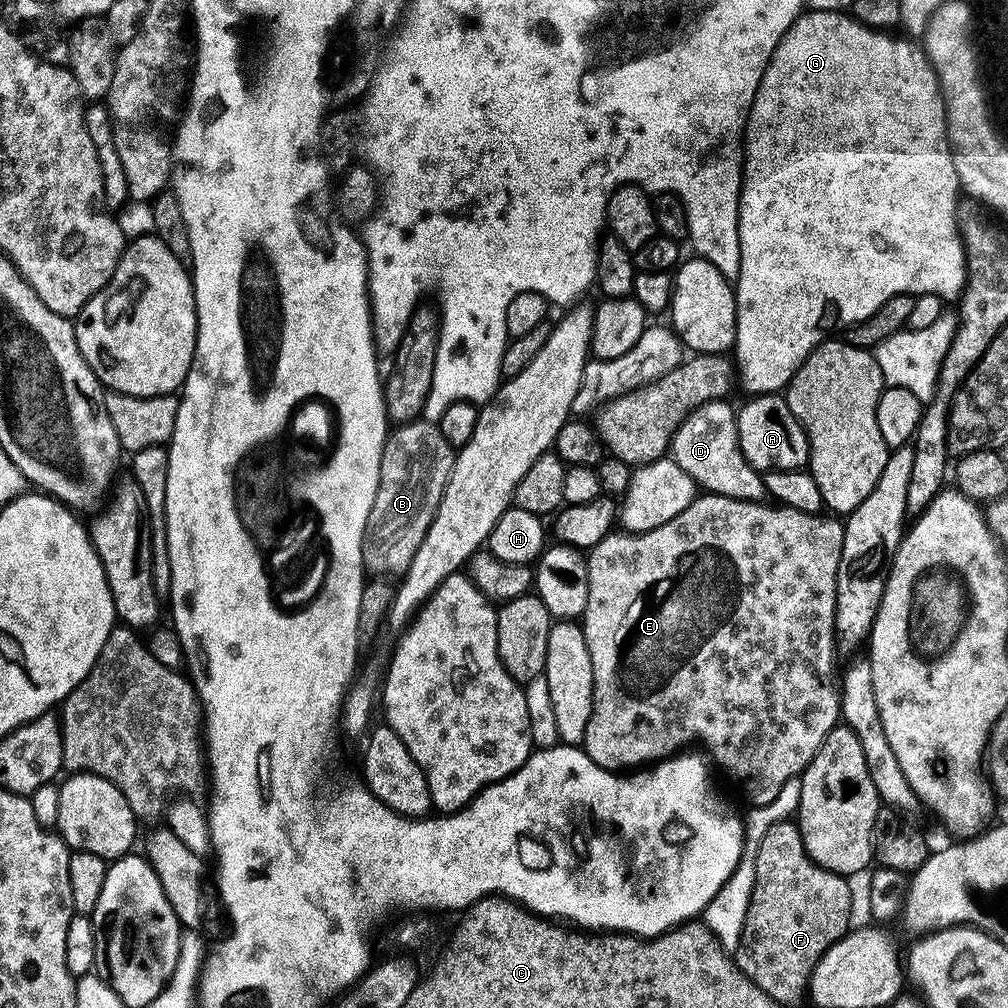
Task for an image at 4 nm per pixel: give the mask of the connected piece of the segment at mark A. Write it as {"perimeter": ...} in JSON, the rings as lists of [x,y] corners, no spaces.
{"perimeter":[[[780,394],[758,396],[747,401],[744,409],[739,409],[737,420],[738,438],[740,439],[741,454],[754,471],[761,474],[770,472],[799,472],[809,467],[811,446],[808,441],[807,430],[800,424],[798,418],[791,413],[785,397]]]}

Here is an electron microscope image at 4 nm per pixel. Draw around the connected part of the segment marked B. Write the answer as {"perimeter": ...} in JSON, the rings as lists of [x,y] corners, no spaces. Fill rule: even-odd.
{"perimeter":[[[417,422],[397,427],[389,435],[384,447],[378,496],[374,498],[374,510],[370,510],[370,522],[366,526],[364,535],[364,571],[369,577],[403,577],[414,562],[414,554],[418,554],[418,546],[422,546],[438,514],[438,506],[442,506],[442,498],[446,494],[446,486],[452,477],[458,452],[443,437],[440,427],[435,423],[424,423]]]}

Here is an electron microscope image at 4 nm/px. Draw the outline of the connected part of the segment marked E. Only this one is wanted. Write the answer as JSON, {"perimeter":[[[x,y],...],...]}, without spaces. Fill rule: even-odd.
{"perimeter":[[[704,494],[704,495],[701,495],[701,496],[700,496],[700,497],[699,497],[699,498],[697,498],[697,500],[696,500],[696,501],[695,501],[695,502],[694,502],[694,503],[692,503],[692,504],[691,504],[691,506],[689,506],[689,508],[688,508],[688,509],[686,509],[686,511],[684,511],[684,512],[683,512],[683,513],[682,513],[682,514],[678,514],[678,518],[674,518],[674,522],[670,522],[670,523],[669,523],[669,524],[667,524],[667,525],[666,525],[666,526],[662,526],[662,527],[661,527],[661,528],[659,528],[659,529],[658,529],[658,530],[654,530],[654,531],[653,531],[653,532],[646,532],[646,533],[643,533],[643,534],[613,534],[613,535],[610,535],[610,536],[608,536],[608,537],[607,537],[607,538],[606,538],[606,539],[604,539],[604,541],[602,541],[602,542],[601,542],[601,543],[600,543],[600,545],[598,545],[598,546],[597,546],[597,547],[596,547],[596,548],[594,548],[594,549],[591,549],[591,551],[589,551],[589,552],[588,552],[588,553],[587,553],[587,556],[586,556],[586,559],[587,559],[587,561],[588,561],[588,573],[589,573],[589,574],[590,574],[590,602],[589,602],[589,603],[588,603],[588,605],[587,605],[587,606],[586,606],[586,610],[585,610],[585,611],[584,611],[584,615],[583,615],[583,617],[582,617],[582,627],[583,627],[583,630],[584,630],[584,637],[585,637],[585,638],[586,638],[586,642],[587,642],[587,643],[588,643],[588,649],[589,649],[589,650],[590,650],[590,658],[591,658],[591,659],[592,659],[592,661],[593,661],[593,662],[594,662],[594,710],[593,710],[593,711],[592,711],[592,713],[591,713],[591,714],[590,714],[590,726],[586,726],[586,738],[585,738],[585,739],[584,739],[584,742],[583,742],[583,745],[582,745],[582,748],[583,748],[583,751],[585,751],[585,752],[587,752],[587,754],[588,754],[588,757],[589,757],[589,758],[591,758],[591,760],[593,760],[593,762],[594,762],[594,763],[596,763],[596,764],[597,764],[597,765],[598,765],[598,766],[602,766],[602,767],[603,767],[603,768],[607,768],[607,769],[609,769],[609,770],[636,770],[636,769],[639,769],[639,768],[640,768],[640,767],[641,767],[641,766],[652,766],[652,765],[655,765],[655,764],[656,764],[656,763],[657,763],[657,762],[663,762],[663,761],[665,761],[665,760],[671,760],[671,759],[672,759],[672,757],[673,757],[673,756],[675,756],[675,755],[677,755],[677,754],[680,754],[680,753],[683,753],[683,752],[684,752],[684,751],[685,751],[685,750],[688,750],[688,749],[691,749],[691,748],[688,748],[688,747],[690,747],[690,746],[691,746],[691,744],[705,744],[705,746],[706,746],[706,747],[708,747],[708,752],[709,752],[709,753],[708,753],[708,752],[707,752],[707,755],[708,755],[708,756],[709,756],[709,757],[710,757],[710,760],[711,760],[711,763],[712,763],[712,764],[713,764],[713,765],[715,765],[715,767],[716,767],[716,764],[717,764],[717,766],[718,766],[718,767],[720,767],[720,768],[721,768],[721,770],[722,770],[722,771],[724,771],[724,772],[725,772],[725,774],[726,774],[726,775],[728,775],[728,776],[729,776],[729,778],[730,778],[730,779],[732,779],[732,780],[733,780],[733,782],[734,782],[734,783],[736,783],[736,784],[737,784],[737,786],[738,786],[738,787],[740,787],[740,788],[741,788],[741,790],[742,790],[742,791],[744,791],[744,796],[745,796],[745,798],[746,798],[746,799],[748,799],[748,800],[749,800],[749,802],[750,802],[750,804],[749,804],[749,805],[751,805],[751,807],[752,807],[752,808],[753,808],[753,809],[755,809],[755,808],[762,808],[762,807],[768,807],[768,806],[770,806],[770,805],[771,805],[771,804],[772,804],[772,803],[774,803],[774,802],[775,802],[775,799],[776,799],[776,798],[778,798],[778,794],[781,794],[781,792],[782,792],[782,788],[783,788],[783,786],[785,786],[785,784],[786,784],[786,782],[789,782],[789,781],[790,781],[790,780],[791,780],[791,779],[794,779],[794,778],[796,778],[796,777],[803,777],[803,775],[804,775],[804,771],[806,771],[806,769],[807,769],[807,768],[808,768],[808,767],[809,767],[809,766],[810,766],[810,762],[814,762],[814,758],[815,758],[815,757],[816,757],[816,755],[817,755],[817,754],[818,754],[818,750],[822,750],[822,746],[823,746],[823,745],[824,745],[824,743],[825,743],[825,742],[826,742],[826,738],[827,738],[827,737],[828,737],[828,736],[829,736],[829,734],[830,734],[830,733],[832,733],[832,732],[833,732],[833,730],[835,730],[835,729],[836,729],[836,727],[838,727],[838,725],[839,725],[839,724],[840,724],[840,723],[841,723],[841,720],[842,720],[842,717],[841,717],[841,689],[840,689],[840,688],[839,688],[839,687],[838,687],[838,672],[837,672],[837,676],[836,676],[836,660],[837,660],[837,661],[838,661],[838,649],[837,649],[837,646],[836,646],[836,603],[837,603],[837,602],[838,602],[838,566],[839,566],[839,565],[840,565],[840,563],[841,563],[841,562],[842,562],[842,542],[843,542],[843,541],[844,541],[844,524],[843,524],[843,523],[841,523],[841,521],[840,521],[840,520],[839,520],[839,519],[836,519],[836,518],[829,518],[829,519],[830,519],[830,520],[827,520],[827,518],[826,518],[826,517],[828,517],[828,516],[827,516],[827,515],[824,515],[824,514],[821,514],[821,515],[819,515],[819,516],[811,516],[811,515],[810,515],[810,514],[806,514],[806,513],[805,513],[805,512],[799,512],[799,511],[798,511],[798,510],[794,510],[794,509],[793,509],[793,508],[785,508],[785,507],[783,507],[783,506],[773,506],[773,505],[772,505],[772,504],[771,504],[771,503],[768,503],[768,502],[761,502],[761,503],[756,503],[756,502],[754,502],[754,501],[735,501],[735,500],[734,500],[734,498],[726,498],[726,497],[720,497],[720,496],[715,496],[715,495],[711,495],[711,494]],[[790,594],[794,594],[794,596],[796,596],[796,594],[800,594],[800,596],[802,596],[802,600],[804,600],[804,602],[796,602],[796,598],[794,598],[794,602],[792,602],[792,600],[790,600]],[[788,602],[792,602],[792,610],[776,610],[776,608],[780,608],[780,604],[784,604],[784,608],[786,608],[786,606],[788,606]],[[736,610],[740,610],[740,612],[774,612],[774,614],[772,614],[772,618],[770,618],[770,624],[772,624],[772,622],[774,622],[774,630],[770,630],[770,632],[766,632],[766,630],[764,630],[764,626],[756,626],[756,630],[754,630],[754,636],[756,636],[756,638],[748,638],[748,640],[754,640],[754,642],[712,642],[712,632],[716,632],[716,628],[718,628],[718,634],[722,634],[722,630],[720,630],[720,628],[722,628],[722,626],[724,626],[724,624],[726,624],[726,620],[728,620],[728,618],[730,618],[730,620],[732,620],[732,618],[734,618],[734,616],[744,616],[744,614],[740,614],[740,612],[738,612],[738,614],[736,614]],[[764,634],[772,634],[772,638],[770,638],[770,642],[762,642],[762,640],[764,640],[764,638],[762,638],[762,636],[764,636]]]}

